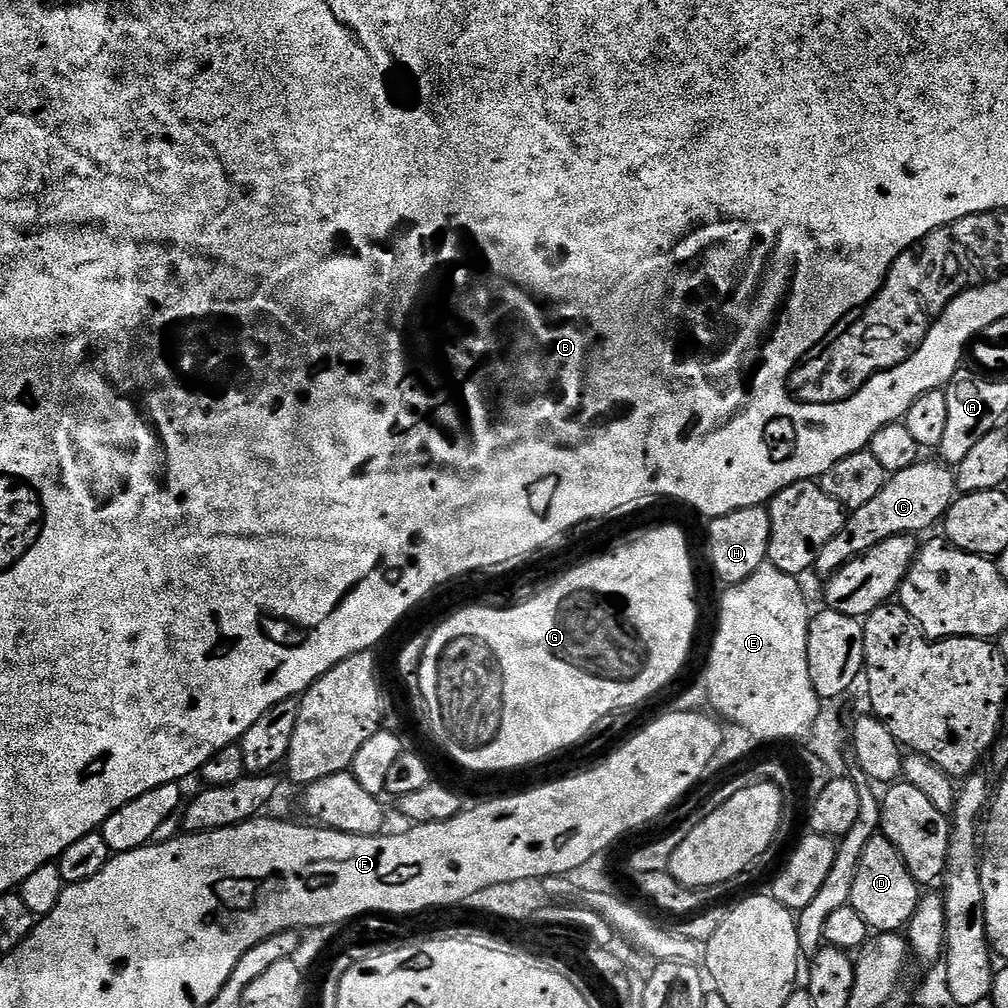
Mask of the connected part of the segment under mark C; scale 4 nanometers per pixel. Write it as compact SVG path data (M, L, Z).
M925 459L923 462L910 466L910 470L891 473L882 486L882 494L877 494L866 506L855 509L848 517L848 525L838 535L830 538L816 559L815 571L821 572L824 578L832 575L846 562L855 556L863 556L878 542L886 542L886 538L921 534L931 524L939 525L948 508L958 493L956 477L953 469L943 462Z

